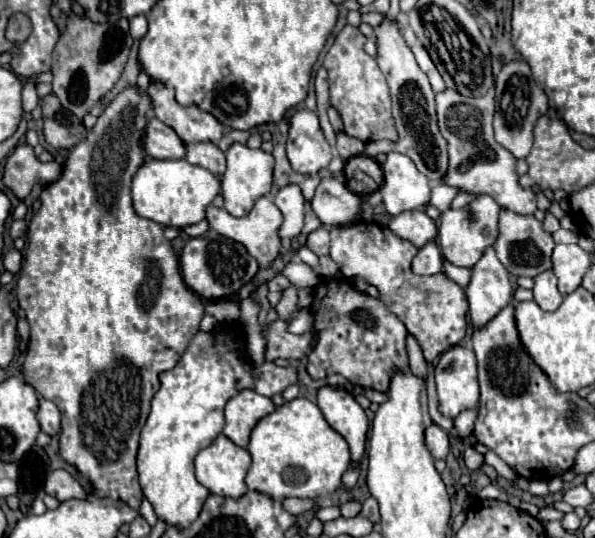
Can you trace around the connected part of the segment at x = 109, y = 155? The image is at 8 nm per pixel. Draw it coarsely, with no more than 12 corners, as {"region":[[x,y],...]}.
{"region":[[148,92],[44,186],[16,296],[60,454],[138,510],[204,306],[132,208]]}

